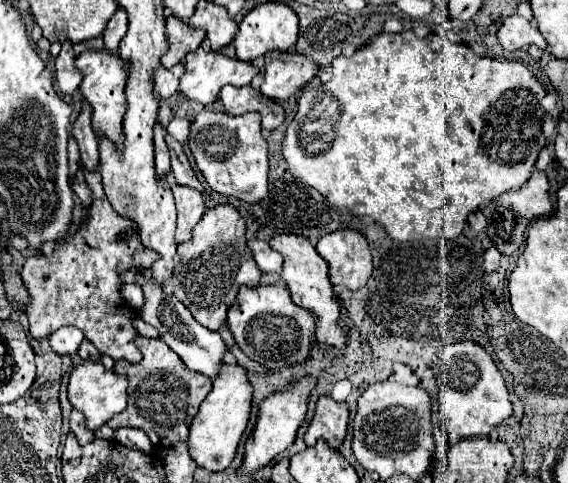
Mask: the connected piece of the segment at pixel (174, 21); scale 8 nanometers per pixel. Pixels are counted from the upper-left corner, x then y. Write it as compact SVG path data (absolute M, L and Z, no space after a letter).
M175 16L167 18L165 36L167 36L167 42L169 42L167 54L163 54L163 58L161 58L161 66L165 66L165 68L173 68L175 64L183 62L185 54L195 52L205 38L203 30L189 28L183 20L179 20Z

